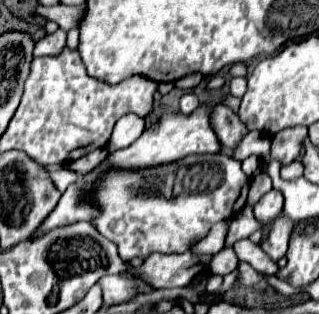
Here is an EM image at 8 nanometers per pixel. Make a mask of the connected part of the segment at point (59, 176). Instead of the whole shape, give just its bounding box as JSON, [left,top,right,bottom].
[51,169,79,191]

